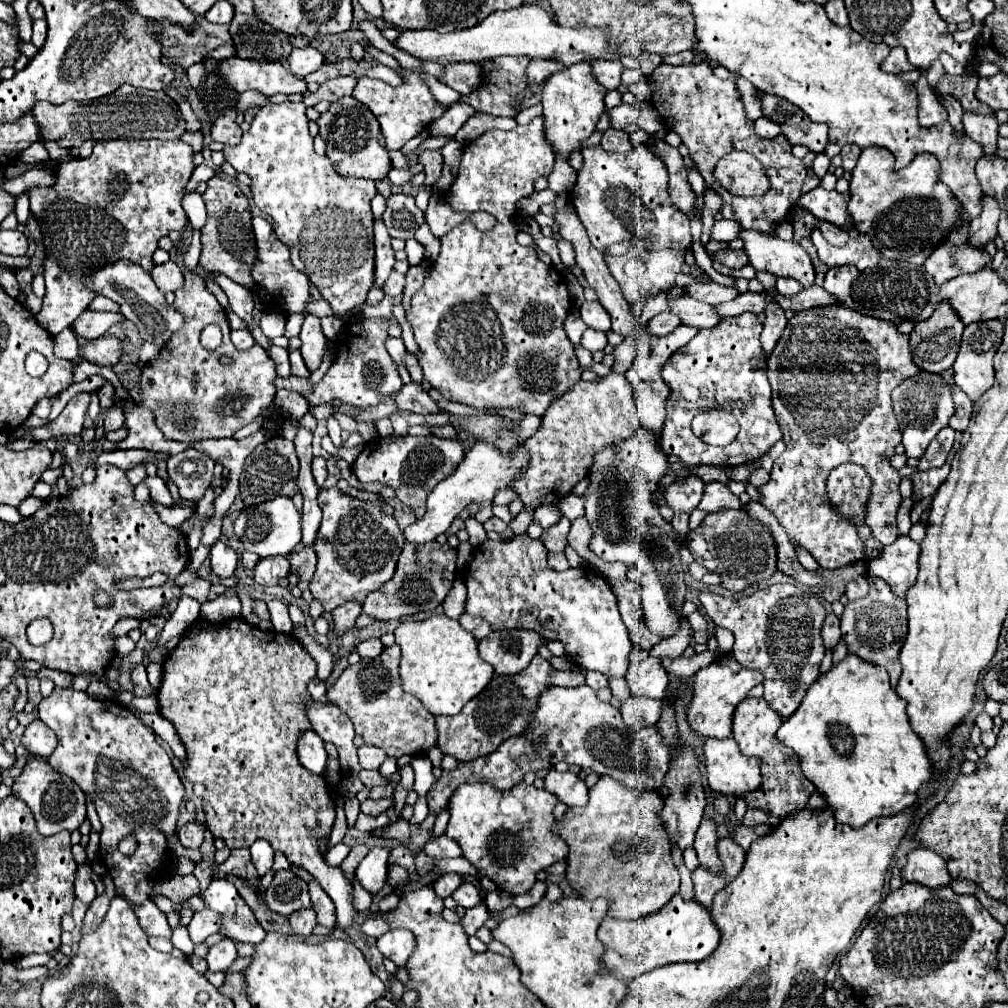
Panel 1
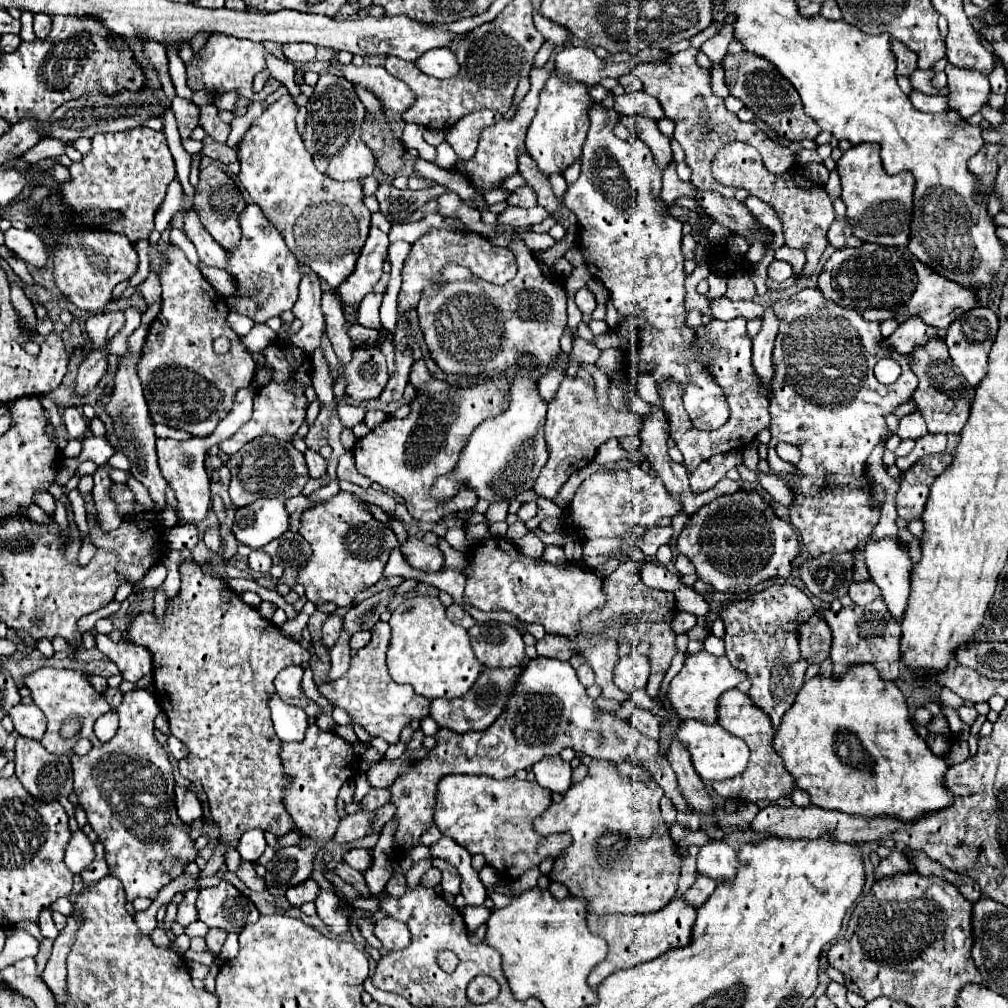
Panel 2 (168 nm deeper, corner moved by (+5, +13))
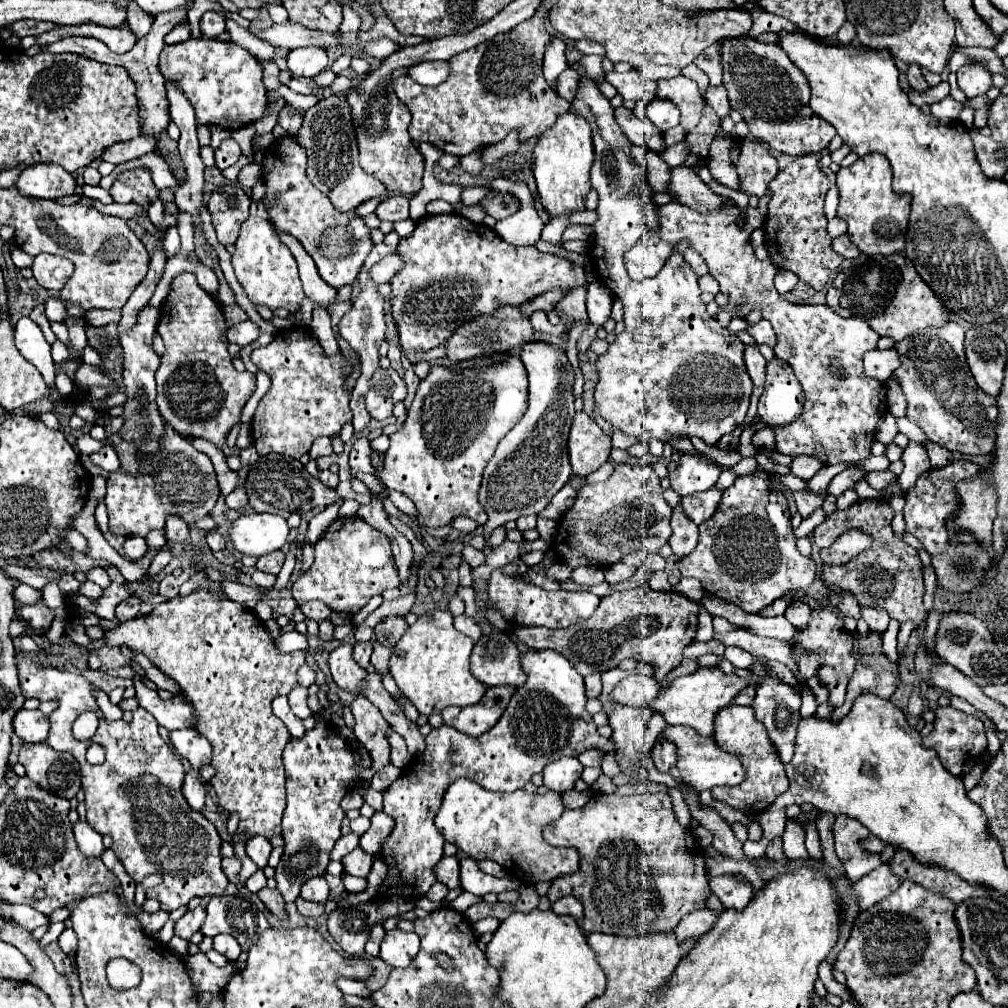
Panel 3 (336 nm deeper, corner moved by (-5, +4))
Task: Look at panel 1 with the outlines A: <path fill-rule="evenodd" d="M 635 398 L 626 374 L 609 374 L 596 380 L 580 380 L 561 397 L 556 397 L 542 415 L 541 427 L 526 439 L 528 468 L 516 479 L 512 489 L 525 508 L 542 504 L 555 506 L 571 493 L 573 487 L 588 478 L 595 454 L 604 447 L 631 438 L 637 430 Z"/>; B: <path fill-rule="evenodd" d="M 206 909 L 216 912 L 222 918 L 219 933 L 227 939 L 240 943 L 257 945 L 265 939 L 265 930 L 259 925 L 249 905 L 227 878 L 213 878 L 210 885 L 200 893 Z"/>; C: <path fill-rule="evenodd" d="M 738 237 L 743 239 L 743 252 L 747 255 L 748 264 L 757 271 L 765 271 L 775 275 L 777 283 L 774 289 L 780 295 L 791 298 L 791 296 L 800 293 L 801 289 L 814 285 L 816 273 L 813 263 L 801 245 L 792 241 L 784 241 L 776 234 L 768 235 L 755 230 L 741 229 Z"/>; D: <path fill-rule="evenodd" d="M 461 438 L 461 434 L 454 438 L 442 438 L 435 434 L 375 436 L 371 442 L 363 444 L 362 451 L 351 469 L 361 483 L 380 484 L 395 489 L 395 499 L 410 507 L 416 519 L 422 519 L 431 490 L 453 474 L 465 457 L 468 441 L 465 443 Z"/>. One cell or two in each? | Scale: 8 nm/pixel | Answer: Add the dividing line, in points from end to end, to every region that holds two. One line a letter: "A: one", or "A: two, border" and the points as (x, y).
A: one
B: one
C: two, border (777, 278), (792, 277), (804, 287)
D: one

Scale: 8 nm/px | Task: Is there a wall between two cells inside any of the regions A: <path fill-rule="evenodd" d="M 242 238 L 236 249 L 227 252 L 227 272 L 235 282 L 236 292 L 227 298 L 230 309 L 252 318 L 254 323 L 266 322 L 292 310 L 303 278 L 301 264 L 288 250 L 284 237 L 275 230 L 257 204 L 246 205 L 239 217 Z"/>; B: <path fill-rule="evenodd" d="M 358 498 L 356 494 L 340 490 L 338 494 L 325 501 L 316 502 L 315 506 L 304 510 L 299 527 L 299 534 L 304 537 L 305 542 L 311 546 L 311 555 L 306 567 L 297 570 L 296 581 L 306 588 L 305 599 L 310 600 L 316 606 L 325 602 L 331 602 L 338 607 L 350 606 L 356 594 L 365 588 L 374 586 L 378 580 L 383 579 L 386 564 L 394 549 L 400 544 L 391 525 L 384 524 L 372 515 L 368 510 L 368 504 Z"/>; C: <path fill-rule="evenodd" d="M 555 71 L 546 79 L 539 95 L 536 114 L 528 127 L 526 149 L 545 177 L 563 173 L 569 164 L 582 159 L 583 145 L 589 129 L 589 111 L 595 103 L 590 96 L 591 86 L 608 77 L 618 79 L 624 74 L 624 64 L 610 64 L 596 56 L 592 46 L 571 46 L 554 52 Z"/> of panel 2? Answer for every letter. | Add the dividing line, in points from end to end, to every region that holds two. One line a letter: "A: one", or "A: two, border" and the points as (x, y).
A: one
B: one
C: two, border (555, 71), (561, 75), (575, 78), (578, 81), (584, 81), (590, 87)

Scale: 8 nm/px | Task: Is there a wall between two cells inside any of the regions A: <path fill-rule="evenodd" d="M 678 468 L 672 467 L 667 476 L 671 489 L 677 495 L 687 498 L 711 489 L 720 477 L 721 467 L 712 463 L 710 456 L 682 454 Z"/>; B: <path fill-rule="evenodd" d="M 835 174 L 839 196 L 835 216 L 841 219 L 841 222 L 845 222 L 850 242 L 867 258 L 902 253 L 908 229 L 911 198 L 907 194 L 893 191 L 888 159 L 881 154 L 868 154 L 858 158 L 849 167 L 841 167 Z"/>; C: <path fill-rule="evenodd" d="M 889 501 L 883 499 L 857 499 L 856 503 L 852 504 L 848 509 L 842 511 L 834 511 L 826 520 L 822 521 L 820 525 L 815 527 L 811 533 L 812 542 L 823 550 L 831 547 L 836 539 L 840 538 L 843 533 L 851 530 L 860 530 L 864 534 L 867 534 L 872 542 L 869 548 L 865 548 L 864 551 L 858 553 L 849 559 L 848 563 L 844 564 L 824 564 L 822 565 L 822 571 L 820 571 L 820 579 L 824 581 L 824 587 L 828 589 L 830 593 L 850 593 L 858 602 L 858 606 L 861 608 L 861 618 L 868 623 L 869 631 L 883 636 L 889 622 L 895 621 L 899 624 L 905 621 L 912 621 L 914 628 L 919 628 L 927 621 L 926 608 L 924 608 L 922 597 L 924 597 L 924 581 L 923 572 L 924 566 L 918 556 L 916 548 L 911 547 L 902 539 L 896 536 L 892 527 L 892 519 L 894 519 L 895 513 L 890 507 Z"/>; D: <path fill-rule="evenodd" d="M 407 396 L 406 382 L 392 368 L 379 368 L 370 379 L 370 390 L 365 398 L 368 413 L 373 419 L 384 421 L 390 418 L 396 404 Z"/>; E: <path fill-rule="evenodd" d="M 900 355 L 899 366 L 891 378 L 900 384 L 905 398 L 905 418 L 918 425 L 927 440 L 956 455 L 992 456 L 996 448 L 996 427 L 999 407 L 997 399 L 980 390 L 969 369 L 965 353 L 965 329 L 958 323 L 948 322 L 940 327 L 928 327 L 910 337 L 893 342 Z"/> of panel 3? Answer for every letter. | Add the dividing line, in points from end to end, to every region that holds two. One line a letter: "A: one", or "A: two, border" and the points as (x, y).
A: one
B: one
C: two, border (861, 610), (867, 607), (875, 607), (883, 610), (892, 620)
D: one
E: one

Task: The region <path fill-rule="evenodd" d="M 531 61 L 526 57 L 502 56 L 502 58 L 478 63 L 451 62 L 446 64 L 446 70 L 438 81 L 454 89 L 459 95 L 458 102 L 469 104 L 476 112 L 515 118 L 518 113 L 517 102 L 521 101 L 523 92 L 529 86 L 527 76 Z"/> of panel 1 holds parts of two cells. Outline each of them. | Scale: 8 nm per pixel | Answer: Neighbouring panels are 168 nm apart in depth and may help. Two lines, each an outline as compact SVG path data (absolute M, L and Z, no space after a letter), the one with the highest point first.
M502 56L502 58L478 62L480 68L479 88L471 94L459 95L458 102L469 104L476 112L504 118L515 118L518 113L517 102L521 101L523 92L529 86L527 76L529 62L531 61L530 58L526 57Z
M451 62L446 64L446 70L438 81L454 89L458 95L471 94L479 88L480 68L478 63Z

